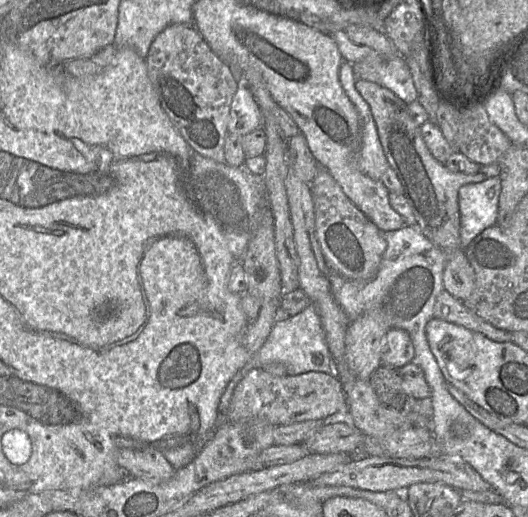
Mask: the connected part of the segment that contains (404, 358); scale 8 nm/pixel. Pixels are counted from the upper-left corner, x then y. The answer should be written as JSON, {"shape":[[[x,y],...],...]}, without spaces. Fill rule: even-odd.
{"shape":[[[390,329],[381,352],[381,365],[400,368],[412,362],[414,346],[410,335],[402,329]]]}

